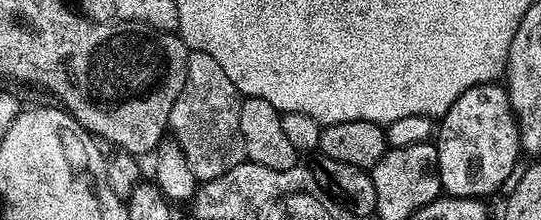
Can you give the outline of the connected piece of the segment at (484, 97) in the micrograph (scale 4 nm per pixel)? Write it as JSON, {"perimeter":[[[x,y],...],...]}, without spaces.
{"perimeter":[[[498,82],[473,85],[473,89],[465,89],[442,115],[443,120],[437,123],[434,144],[443,191],[456,197],[477,199],[500,190],[513,165],[521,162],[519,122],[506,86]]]}

